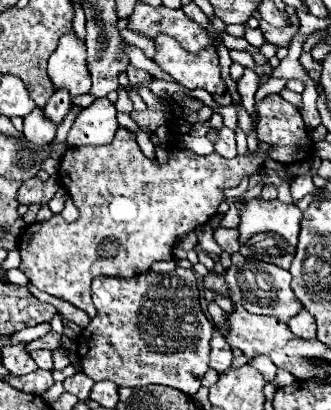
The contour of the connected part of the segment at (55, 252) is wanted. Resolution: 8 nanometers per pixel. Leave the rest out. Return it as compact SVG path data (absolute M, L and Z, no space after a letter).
M266 96L260 104L256 104L258 112L258 140L260 142L272 142L278 144L270 150L258 148L256 152L248 152L246 156L236 156L231 160L225 159L220 154L212 152L208 156L198 156L192 150L186 148L171 148L170 158L166 164L160 164L158 160L150 160L142 154L140 146L136 144L136 138L126 128L118 128L114 140L110 144L102 146L80 146L70 148L62 162L60 162L60 180L64 188L74 198L76 208L80 210L80 216L74 222L66 222L60 214L54 214L50 220L30 224L26 232L20 236L18 250L22 254L22 266L20 270L28 276L28 280L60 298L72 298L72 306L84 310L90 318L96 316L96 308L90 298L90 282L98 276L120 276L130 278L140 272L148 272L152 262L158 260L172 260L172 248L178 240L178 236L184 236L192 232L198 226L204 226L216 212L220 202L226 198L224 190L234 188L242 182L244 176L252 176L258 172L266 158L278 160L280 164L292 164L302 162L312 156L312 142L308 136L308 128L292 104L288 104L280 96Z

